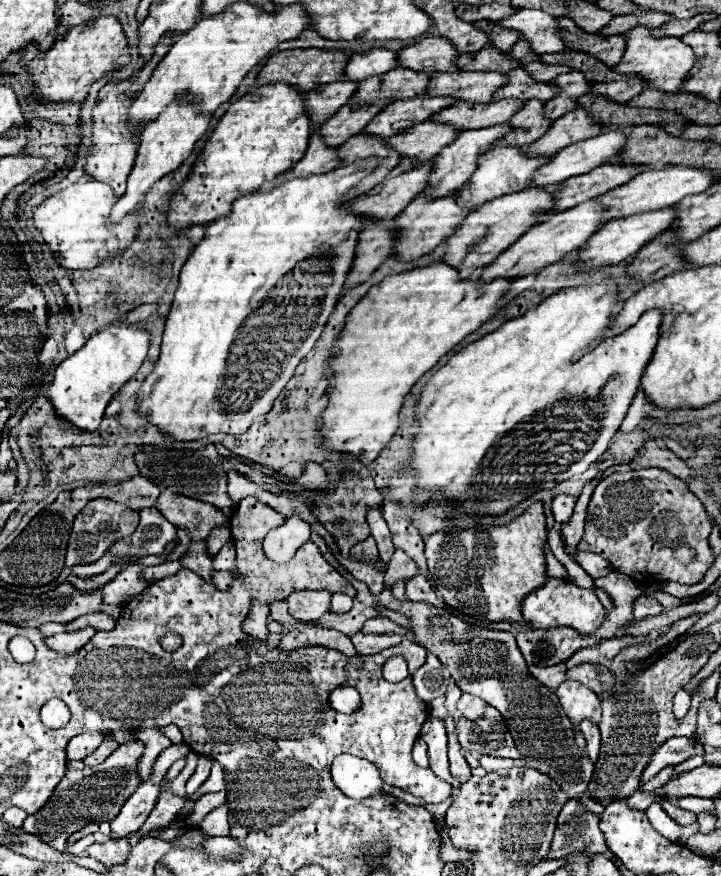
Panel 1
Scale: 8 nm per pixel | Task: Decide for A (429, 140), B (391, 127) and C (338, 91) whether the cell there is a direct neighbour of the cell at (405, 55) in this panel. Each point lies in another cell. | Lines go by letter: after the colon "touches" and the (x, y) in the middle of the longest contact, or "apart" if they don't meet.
A: apart
B: apart
C: apart

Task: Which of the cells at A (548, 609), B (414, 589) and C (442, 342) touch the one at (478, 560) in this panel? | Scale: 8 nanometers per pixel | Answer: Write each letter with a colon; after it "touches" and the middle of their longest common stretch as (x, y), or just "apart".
A: touches (523, 599)
B: touches (436, 590)
C: apart

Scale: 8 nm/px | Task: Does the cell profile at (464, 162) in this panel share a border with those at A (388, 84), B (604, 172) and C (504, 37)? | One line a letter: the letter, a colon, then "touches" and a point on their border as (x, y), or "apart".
A: apart
B: apart
C: apart

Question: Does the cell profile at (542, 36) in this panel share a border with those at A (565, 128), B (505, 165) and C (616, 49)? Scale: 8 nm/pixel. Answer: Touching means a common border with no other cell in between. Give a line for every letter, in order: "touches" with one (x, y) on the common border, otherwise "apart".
A: apart
B: apart
C: touches (557, 27)

